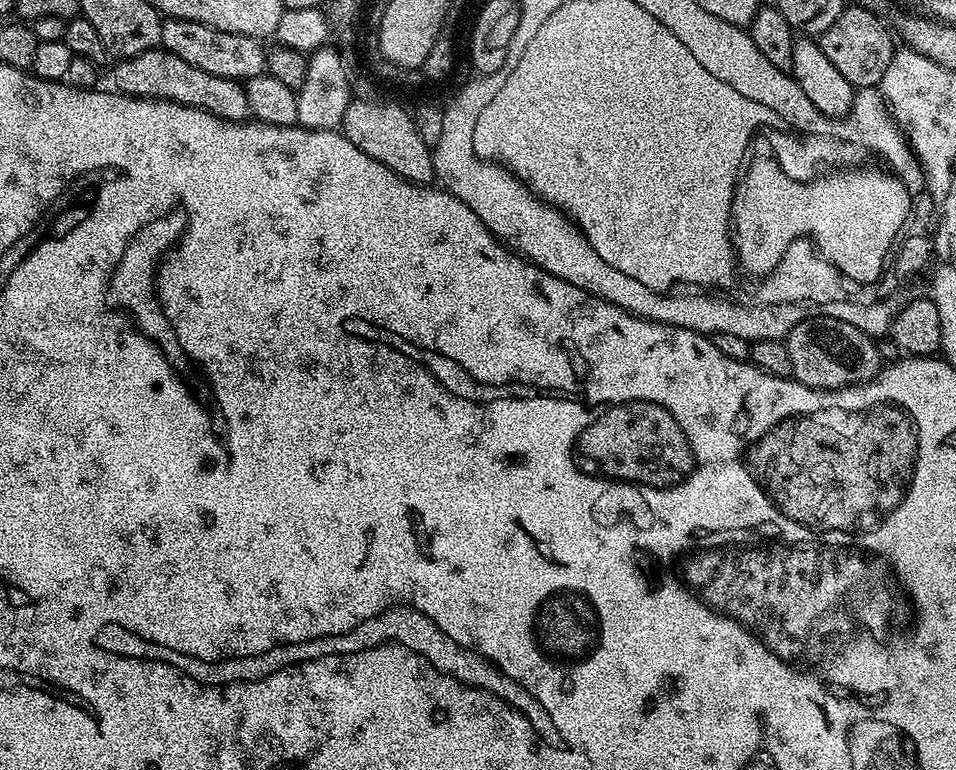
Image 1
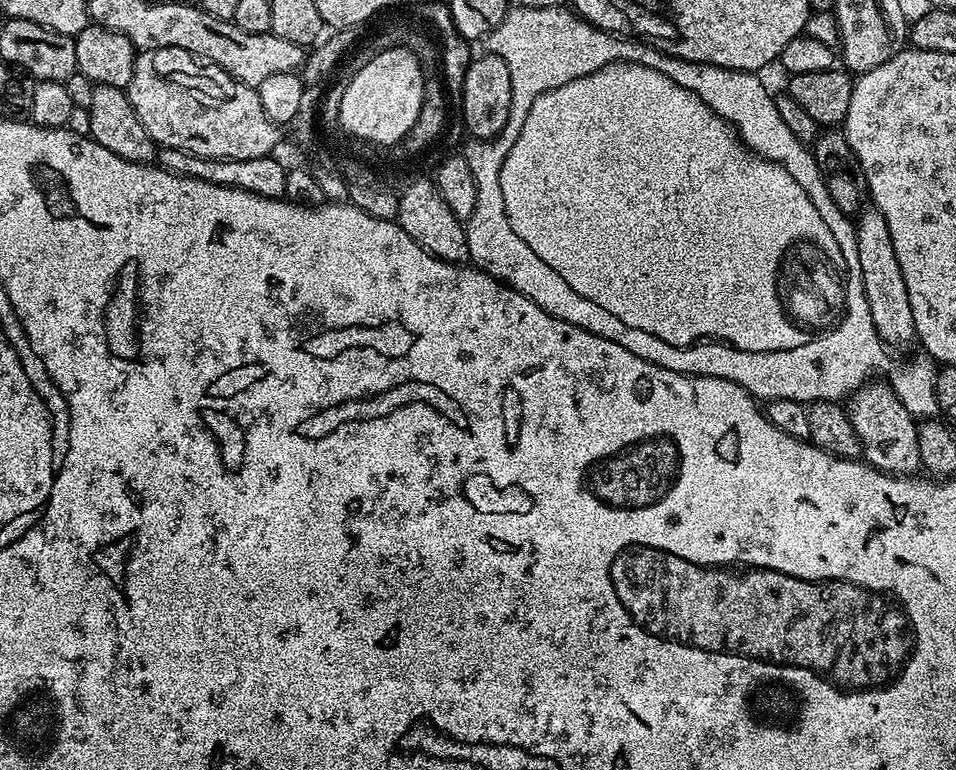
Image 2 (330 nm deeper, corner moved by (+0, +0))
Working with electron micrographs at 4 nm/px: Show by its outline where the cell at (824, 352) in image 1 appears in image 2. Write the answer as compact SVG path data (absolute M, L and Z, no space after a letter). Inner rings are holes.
M880 378L869 379L851 396L847 397L848 417L854 426L854 434L860 439L862 456L879 472L891 472L897 476L911 476L921 471L918 452L917 421L900 401L900 393L894 387L883 384Z

